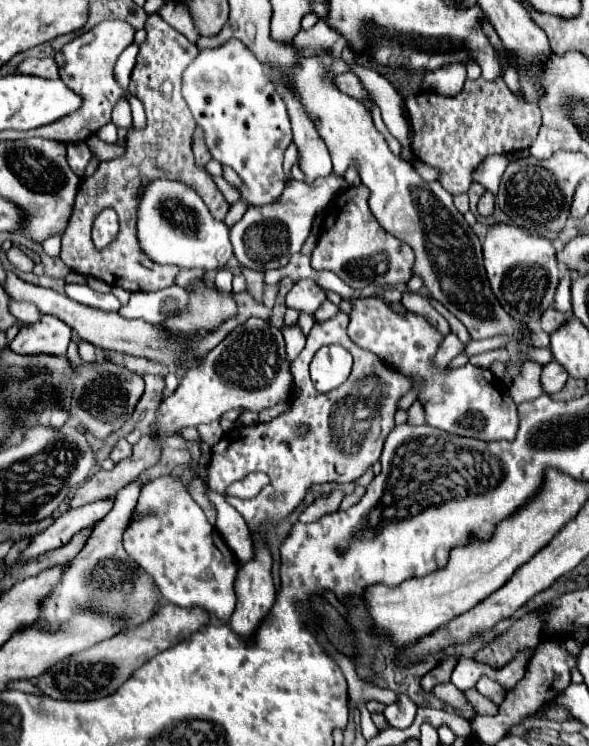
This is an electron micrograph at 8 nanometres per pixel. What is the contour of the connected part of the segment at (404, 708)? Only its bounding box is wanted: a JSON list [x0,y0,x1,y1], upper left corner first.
[384,694,418,728]

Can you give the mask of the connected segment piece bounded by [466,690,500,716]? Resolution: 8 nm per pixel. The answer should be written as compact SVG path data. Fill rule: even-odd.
M468 690L468 692L466 692L466 698L468 698L470 704L476 708L476 712L482 714L482 716L494 716L494 714L498 712L498 708L500 708L496 702L492 702L488 696L480 694L478 690Z

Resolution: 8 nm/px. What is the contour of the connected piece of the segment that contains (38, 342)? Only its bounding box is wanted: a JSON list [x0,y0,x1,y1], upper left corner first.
[14,316,72,356]

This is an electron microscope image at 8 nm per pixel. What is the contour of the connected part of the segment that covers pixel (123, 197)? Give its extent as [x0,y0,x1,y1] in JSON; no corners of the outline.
[60,14,230,292]

